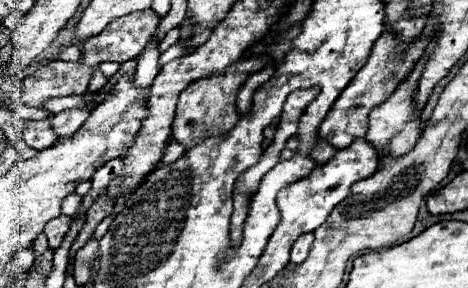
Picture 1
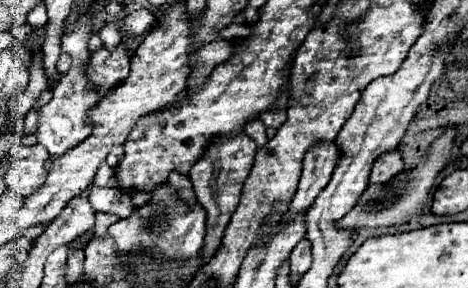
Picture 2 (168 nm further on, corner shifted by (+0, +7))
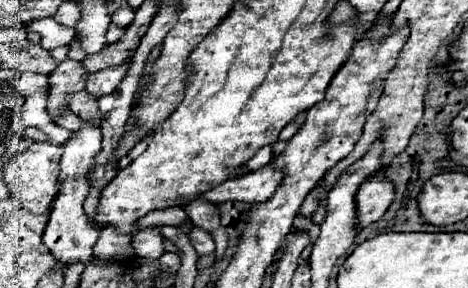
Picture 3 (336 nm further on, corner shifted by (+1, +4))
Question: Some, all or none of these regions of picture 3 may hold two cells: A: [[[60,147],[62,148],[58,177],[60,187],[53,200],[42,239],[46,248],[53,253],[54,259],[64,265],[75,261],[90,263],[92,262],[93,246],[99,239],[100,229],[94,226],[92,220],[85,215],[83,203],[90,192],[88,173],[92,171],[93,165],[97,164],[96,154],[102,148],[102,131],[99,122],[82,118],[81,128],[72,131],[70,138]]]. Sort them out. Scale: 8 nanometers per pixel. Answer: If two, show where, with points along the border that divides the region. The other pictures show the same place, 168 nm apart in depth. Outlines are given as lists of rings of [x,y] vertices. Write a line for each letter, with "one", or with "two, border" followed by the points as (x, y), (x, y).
A: one

